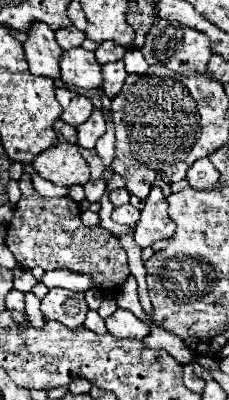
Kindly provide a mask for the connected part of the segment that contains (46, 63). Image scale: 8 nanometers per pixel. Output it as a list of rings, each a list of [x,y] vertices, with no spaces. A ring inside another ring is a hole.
[[[34,21],[30,29],[26,31],[26,41],[24,41],[24,55],[30,65],[30,71],[34,75],[44,75],[44,77],[60,77],[60,67],[58,67],[58,55],[62,49],[58,47],[54,39],[54,31],[40,21]]]

